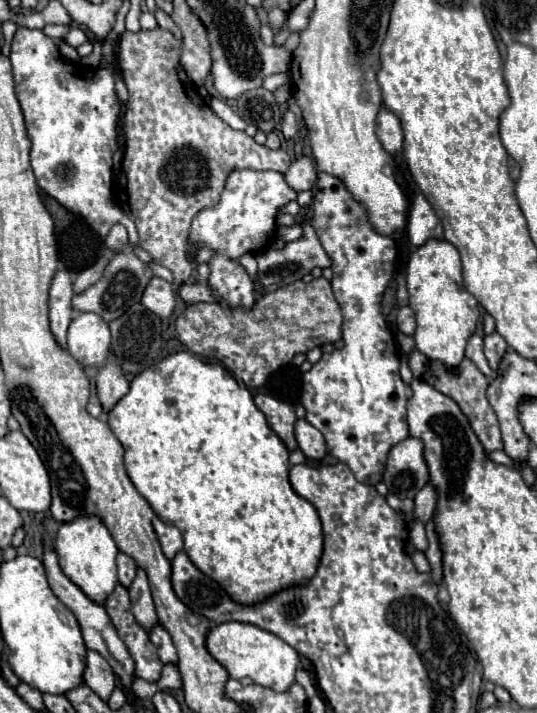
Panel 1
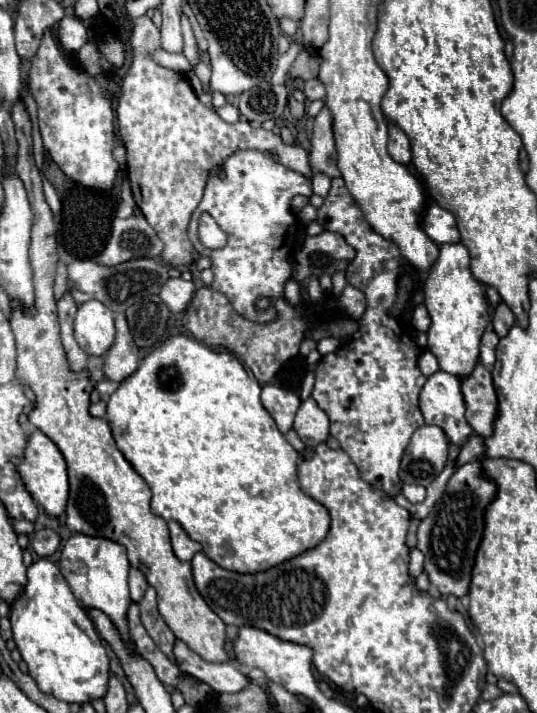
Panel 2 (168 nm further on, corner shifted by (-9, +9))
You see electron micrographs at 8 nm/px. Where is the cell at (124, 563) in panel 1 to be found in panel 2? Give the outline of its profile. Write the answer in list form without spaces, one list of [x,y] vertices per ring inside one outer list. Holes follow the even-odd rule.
[[[134,567],[130,569],[128,585],[130,585],[130,597],[132,597],[132,601],[138,603],[142,599],[144,591],[148,589],[148,583],[146,583],[146,579],[144,579],[144,575],[142,575],[140,569],[134,569]]]

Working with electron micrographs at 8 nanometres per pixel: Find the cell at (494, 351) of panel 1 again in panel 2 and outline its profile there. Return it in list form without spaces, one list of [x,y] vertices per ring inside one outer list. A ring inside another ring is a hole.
[[[500,301],[496,307],[496,313],[494,313],[494,319],[492,319],[492,325],[494,325],[494,331],[498,333],[498,337],[508,335],[508,329],[512,327],[512,323],[514,323],[514,313],[510,311],[510,307],[504,301]]]

